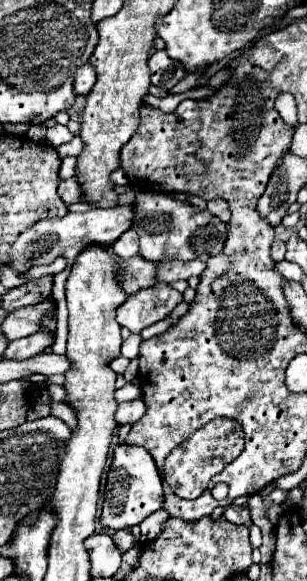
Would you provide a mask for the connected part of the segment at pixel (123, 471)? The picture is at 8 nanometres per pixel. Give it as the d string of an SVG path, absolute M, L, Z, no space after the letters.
M117 445L113 453L113 463L107 475L101 525L115 531L129 529L133 525L139 525L145 517L149 517L161 507L163 507L163 487L161 487L161 477L153 457L149 457L149 453L141 447Z

